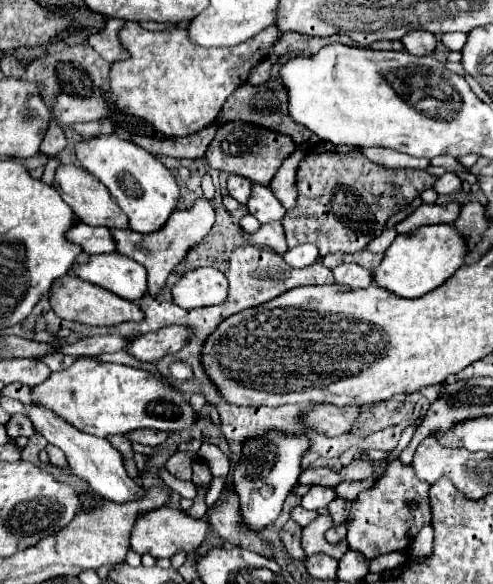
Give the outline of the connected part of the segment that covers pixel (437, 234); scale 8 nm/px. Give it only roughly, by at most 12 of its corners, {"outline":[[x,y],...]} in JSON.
{"outline":[[454,225],[394,239],[380,287],[416,299],[448,281],[470,249]]}

